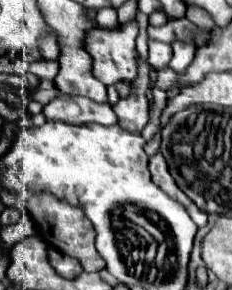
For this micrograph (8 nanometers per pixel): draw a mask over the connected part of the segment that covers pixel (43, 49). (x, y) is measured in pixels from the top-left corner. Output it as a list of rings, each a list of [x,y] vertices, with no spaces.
[[[42,35],[42,39],[38,39],[38,49],[42,53],[42,59],[56,59],[58,57],[58,47],[56,47],[56,41],[52,35]]]

